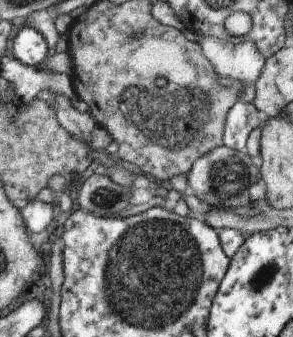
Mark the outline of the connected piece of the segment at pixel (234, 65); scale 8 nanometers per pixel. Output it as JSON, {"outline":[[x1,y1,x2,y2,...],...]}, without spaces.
{"outline":[[202,36,197,42,217,75,234,79,244,90,260,78,265,58,251,41,243,40,239,39,237,45,234,45,216,37]]}

